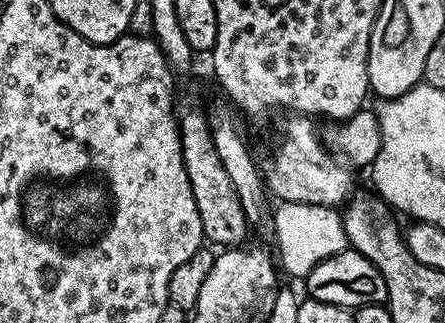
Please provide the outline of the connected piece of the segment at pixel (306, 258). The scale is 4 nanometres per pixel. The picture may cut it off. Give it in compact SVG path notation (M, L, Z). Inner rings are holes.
M284 202L273 210L273 238L279 241L279 258L283 266L299 280L321 260L348 249L347 234L343 231L343 220L338 209L330 206Z

